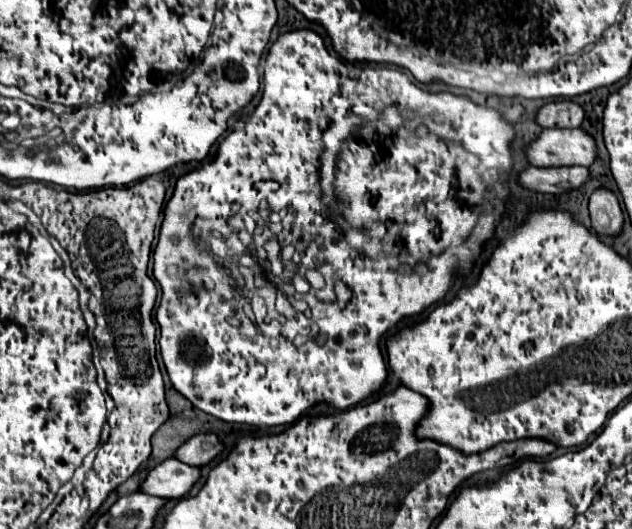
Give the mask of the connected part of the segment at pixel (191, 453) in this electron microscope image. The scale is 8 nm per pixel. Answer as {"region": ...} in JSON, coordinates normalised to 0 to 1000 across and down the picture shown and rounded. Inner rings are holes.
{"region":[[[312,820],[302,824],[293,839],[286,839],[274,866],[283,866],[283,873],[299,881],[321,881],[334,873],[347,854],[353,851],[353,839],[340,820]]]}

